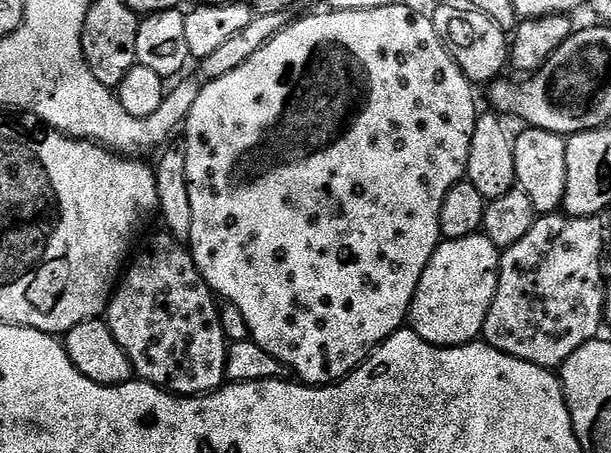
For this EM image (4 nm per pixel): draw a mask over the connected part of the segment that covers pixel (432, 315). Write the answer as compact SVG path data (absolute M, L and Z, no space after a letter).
M483 233L461 239L444 239L430 257L422 273L422 281L418 281L407 317L410 330L435 347L462 347L466 343L477 342L483 336L490 305L494 305L494 297L498 293L501 254L501 248L496 247L494 241L487 239Z

